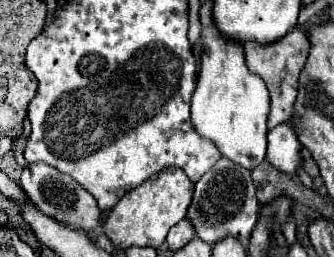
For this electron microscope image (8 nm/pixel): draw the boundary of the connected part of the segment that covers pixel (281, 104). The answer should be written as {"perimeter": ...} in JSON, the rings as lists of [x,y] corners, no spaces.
{"perimeter":[[[294,28],[290,34],[286,34],[286,38],[282,38],[282,42],[274,42],[274,46],[254,46],[254,42],[244,46],[248,70],[252,74],[258,74],[270,92],[272,108],[270,108],[268,128],[278,126],[280,122],[288,120],[294,114],[294,102],[298,94],[298,76],[308,58],[308,50],[310,50],[310,40],[300,28]]]}

